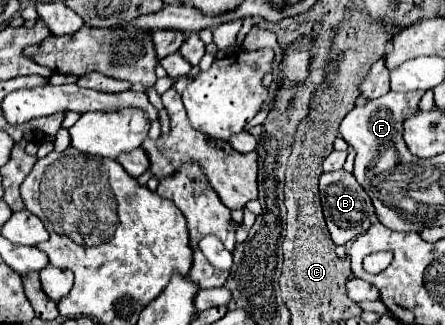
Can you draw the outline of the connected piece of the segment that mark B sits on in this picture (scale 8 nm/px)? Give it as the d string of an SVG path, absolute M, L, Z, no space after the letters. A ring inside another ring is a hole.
M346 170L322 174L320 176L320 200L322 200L322 208L324 208L326 226L330 230L334 244L338 244L338 246L346 244L370 228L372 216L374 216L374 206L372 206L370 196L366 194L366 190L356 182L354 174L346 172Z

